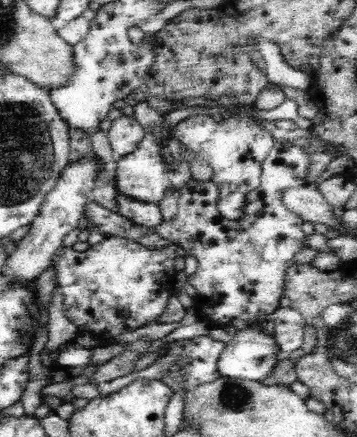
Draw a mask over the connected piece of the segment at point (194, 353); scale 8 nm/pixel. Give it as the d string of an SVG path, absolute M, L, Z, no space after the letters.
M210 335L196 336L188 339L182 358L186 358L188 366L180 376L180 368L174 364L170 374L162 381L176 392L180 387L194 389L198 384L208 384L221 377L218 371L218 358L224 350L225 344L215 340Z

